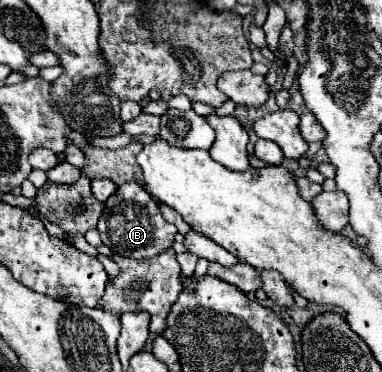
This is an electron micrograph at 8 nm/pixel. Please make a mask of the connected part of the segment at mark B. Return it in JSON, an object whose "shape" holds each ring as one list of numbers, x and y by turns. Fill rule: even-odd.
{"shape":[[134,181,118,185,116,193,108,197,98,221,98,231,102,243,108,245,114,253,134,259,146,259,162,253,164,249,172,247,174,235,178,233,178,229,162,217,160,205,142,189,142,185]]}

